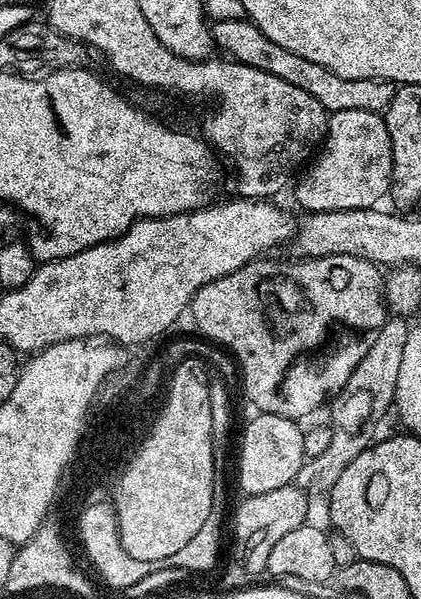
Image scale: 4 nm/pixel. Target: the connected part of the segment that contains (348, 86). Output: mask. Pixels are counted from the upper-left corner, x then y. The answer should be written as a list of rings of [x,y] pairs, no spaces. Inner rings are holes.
[[[245,17],[232,20],[220,20],[212,26],[212,42],[215,47],[228,50],[233,61],[242,62],[245,66],[255,66],[264,72],[272,72],[272,76],[280,76],[280,80],[288,80],[288,84],[296,84],[296,88],[304,88],[308,96],[320,100],[322,107],[328,112],[384,112],[392,100],[396,89],[395,83],[385,82],[379,78],[372,80],[348,80],[344,76],[336,76],[336,72],[328,72],[324,64],[312,64],[312,60],[304,60],[304,56],[296,56],[296,52],[288,52],[288,48],[280,48],[273,40],[268,40],[256,28],[254,23]]]

